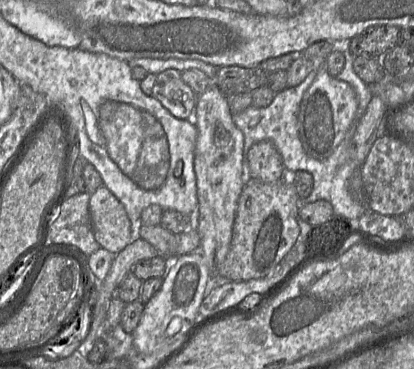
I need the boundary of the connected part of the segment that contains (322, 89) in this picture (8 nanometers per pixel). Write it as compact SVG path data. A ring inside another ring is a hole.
M323 63L299 106L298 131L305 152L317 160L327 160L348 139L363 112L352 86L332 76Z

